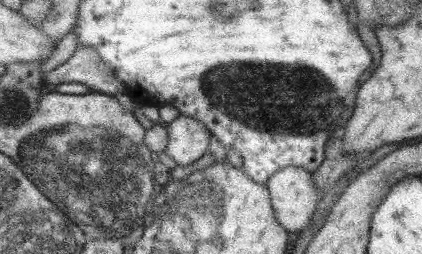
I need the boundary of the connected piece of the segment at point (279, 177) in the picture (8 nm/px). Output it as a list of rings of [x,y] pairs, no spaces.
[[[289,166],[279,170],[266,184],[271,191],[275,219],[281,227],[297,234],[310,224],[324,195],[315,187],[313,173]]]

